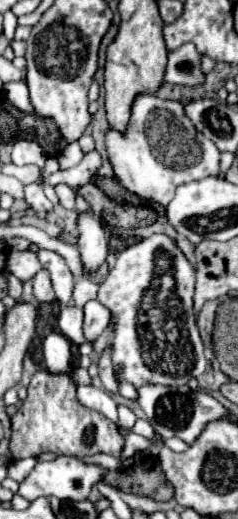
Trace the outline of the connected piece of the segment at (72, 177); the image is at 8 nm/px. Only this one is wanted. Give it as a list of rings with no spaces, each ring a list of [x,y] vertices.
[[[91,151],[91,153],[87,153],[87,155],[83,157],[83,161],[81,161],[79,165],[71,167],[71,169],[65,169],[65,171],[51,173],[51,175],[47,177],[47,183],[49,183],[51,187],[55,187],[55,185],[59,185],[59,183],[65,183],[65,185],[77,189],[77,187],[89,183],[89,181],[97,175],[99,165],[101,165],[101,155],[99,155],[97,151]]]

